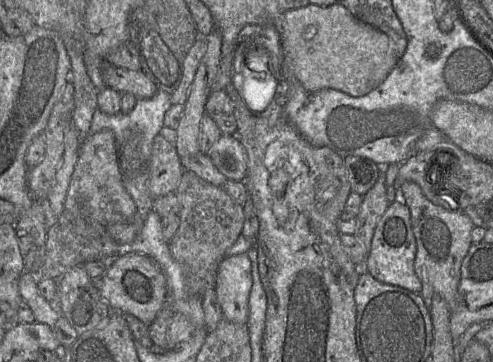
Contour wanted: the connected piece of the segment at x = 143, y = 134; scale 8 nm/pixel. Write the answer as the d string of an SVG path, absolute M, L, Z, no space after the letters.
M158 90L149 99L137 99L128 113L106 114L96 108L88 133L110 130L118 147L128 141L132 133L139 133L136 151L146 164L151 156L153 139L164 126L164 115L171 105L170 94Z

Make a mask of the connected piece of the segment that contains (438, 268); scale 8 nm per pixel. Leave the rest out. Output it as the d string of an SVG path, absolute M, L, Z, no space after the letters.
M412 181L404 182L396 190L395 201L404 202L410 210L417 244L414 270L422 283L419 294L428 309L432 295L437 293L443 297L450 312L453 311L458 306L462 261L473 244L471 232L475 225L462 211L452 212L432 204Z

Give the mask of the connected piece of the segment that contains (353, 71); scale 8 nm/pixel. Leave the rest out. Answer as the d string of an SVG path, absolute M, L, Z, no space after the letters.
M308 5L286 10L283 14L282 72L286 66L310 92L336 89L361 97L377 88L399 59L392 40L372 25L356 18L342 5Z

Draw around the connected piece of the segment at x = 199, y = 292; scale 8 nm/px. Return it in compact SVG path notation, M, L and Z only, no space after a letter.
M189 170L183 171L174 193L180 204L180 225L169 242L170 252L182 267L189 294L202 298L205 291L215 289L218 266L226 251L242 234L243 206L235 202L223 187L209 183Z

